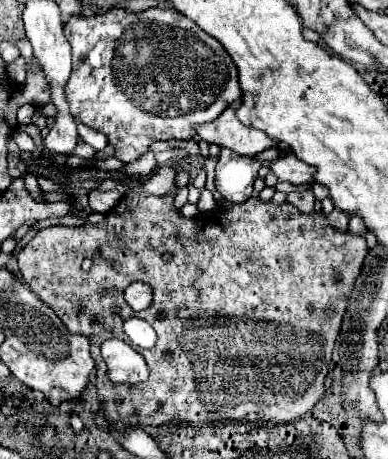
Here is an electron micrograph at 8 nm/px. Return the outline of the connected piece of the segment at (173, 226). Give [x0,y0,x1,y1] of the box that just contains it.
[17,147,367,425]

